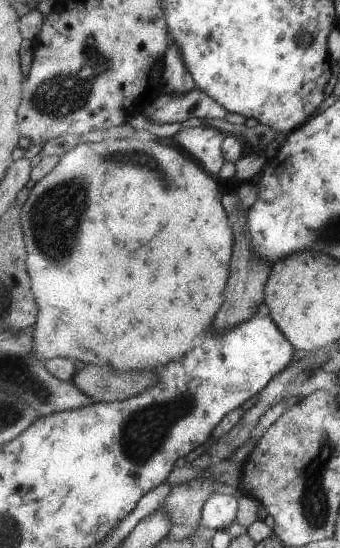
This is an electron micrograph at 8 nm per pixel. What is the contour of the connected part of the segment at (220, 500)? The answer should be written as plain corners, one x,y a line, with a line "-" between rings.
214,492
202,508
202,524
214,530
228,530
240,512
240,501
230,495

